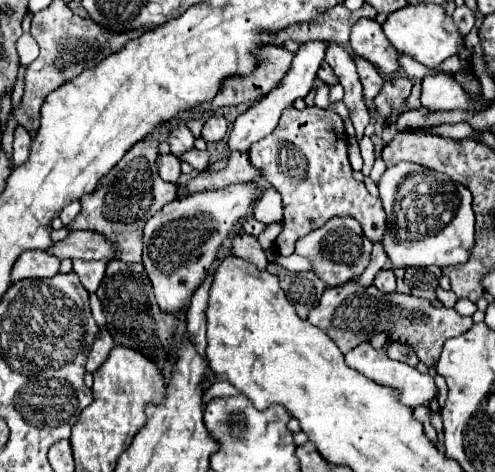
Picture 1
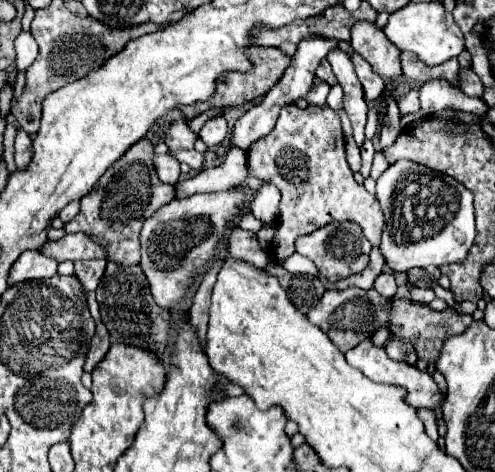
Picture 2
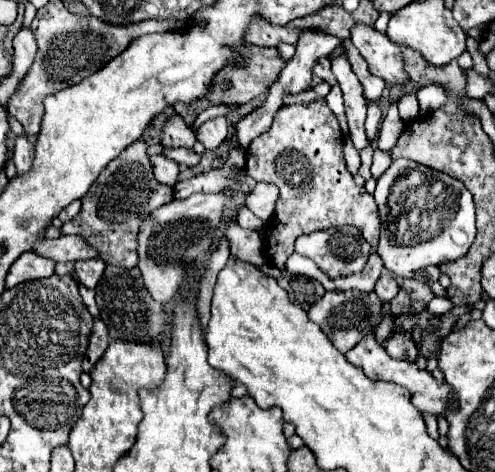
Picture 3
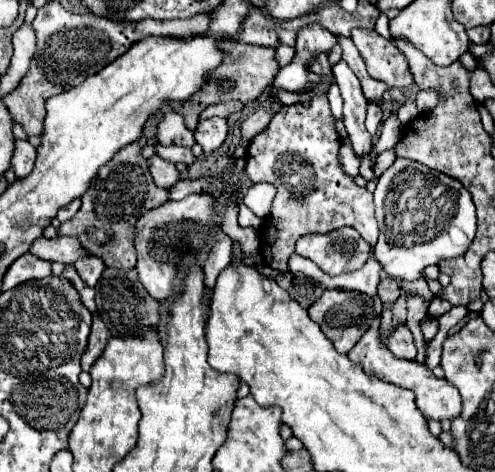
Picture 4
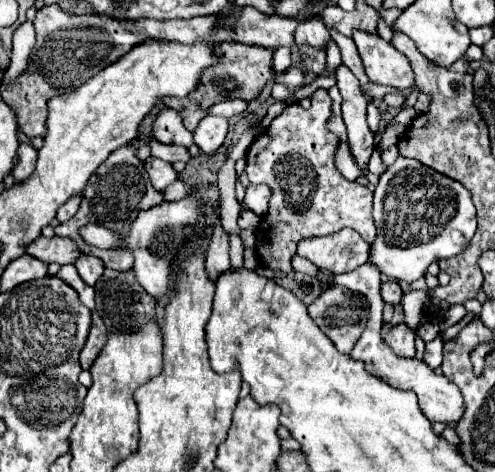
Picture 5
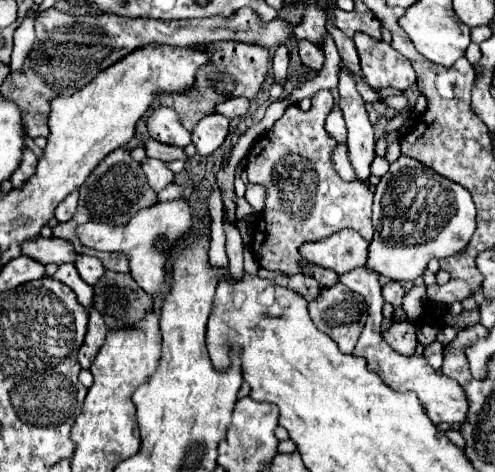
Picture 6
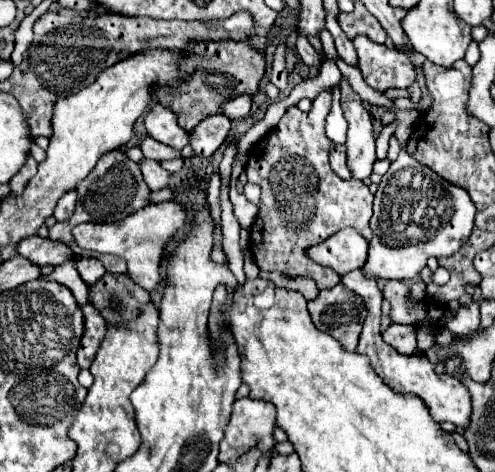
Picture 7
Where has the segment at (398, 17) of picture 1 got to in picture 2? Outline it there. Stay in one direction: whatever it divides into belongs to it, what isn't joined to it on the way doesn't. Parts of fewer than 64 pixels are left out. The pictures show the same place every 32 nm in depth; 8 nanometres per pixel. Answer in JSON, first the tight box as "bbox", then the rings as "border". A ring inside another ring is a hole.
{"bbox":[384,2,464,66],"border":[[[410,2],[406,8],[400,8],[398,12],[390,14],[384,34],[400,50],[416,52],[420,60],[424,60],[424,64],[428,66],[438,66],[450,58],[456,58],[464,50],[464,34],[452,20],[452,14],[444,10],[442,2],[420,2],[420,4]]]}

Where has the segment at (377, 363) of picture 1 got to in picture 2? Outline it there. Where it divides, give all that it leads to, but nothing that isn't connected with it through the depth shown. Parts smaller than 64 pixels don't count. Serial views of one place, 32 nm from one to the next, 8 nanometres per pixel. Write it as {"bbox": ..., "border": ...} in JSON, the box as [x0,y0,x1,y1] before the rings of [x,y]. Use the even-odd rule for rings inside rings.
{"bbox":[346,340,444,410],"border":[[[362,340],[356,348],[348,350],[346,352],[346,360],[348,364],[352,364],[354,368],[362,370],[364,376],[368,376],[370,380],[374,382],[384,382],[384,384],[396,384],[396,386],[402,386],[408,396],[408,404],[416,406],[416,408],[428,408],[428,410],[440,410],[444,400],[442,400],[442,390],[438,388],[438,384],[434,382],[434,378],[428,374],[428,372],[422,372],[418,370],[416,366],[412,364],[404,364],[404,362],[398,362],[398,360],[392,360],[388,358],[388,354],[384,352],[384,348],[380,346],[374,346],[372,340]]]}

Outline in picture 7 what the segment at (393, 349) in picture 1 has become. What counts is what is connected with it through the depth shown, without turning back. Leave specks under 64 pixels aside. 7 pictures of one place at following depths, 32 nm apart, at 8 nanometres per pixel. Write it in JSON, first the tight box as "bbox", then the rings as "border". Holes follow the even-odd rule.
{"bbox":[382,324,416,354],"border":[[[390,324],[384,332],[382,338],[396,348],[400,354],[412,354],[416,348],[416,330],[400,324]]]}

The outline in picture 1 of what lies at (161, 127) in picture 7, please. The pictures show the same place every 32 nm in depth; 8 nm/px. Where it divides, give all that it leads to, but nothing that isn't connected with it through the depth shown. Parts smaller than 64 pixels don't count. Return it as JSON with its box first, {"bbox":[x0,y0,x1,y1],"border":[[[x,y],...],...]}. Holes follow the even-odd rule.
{"bbox":[168,122,194,154],"border":[[[180,122],[178,128],[174,128],[170,134],[168,134],[168,144],[170,144],[170,152],[172,154],[180,154],[180,152],[188,152],[194,148],[194,134],[190,132],[190,128]]]}

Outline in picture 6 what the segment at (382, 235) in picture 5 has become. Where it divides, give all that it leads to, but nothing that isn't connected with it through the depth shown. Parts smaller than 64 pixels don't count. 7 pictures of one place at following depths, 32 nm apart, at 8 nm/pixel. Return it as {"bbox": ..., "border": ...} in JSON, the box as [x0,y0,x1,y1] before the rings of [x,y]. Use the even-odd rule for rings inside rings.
{"bbox":[366,154,476,282],"border":[[[402,154],[394,164],[390,164],[390,170],[380,178],[380,184],[376,186],[372,226],[374,238],[370,242],[370,254],[366,262],[368,270],[390,280],[414,282],[426,270],[430,258],[454,256],[456,252],[460,252],[460,248],[464,248],[464,244],[468,244],[472,232],[476,230],[476,208],[470,192],[464,190],[460,184],[446,180],[418,160]]]}

